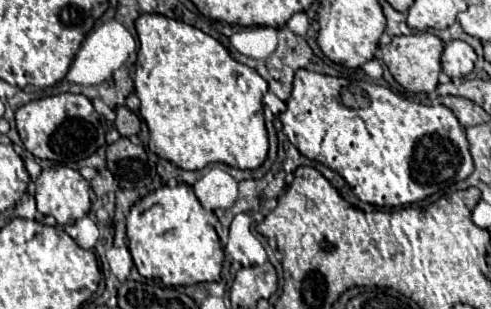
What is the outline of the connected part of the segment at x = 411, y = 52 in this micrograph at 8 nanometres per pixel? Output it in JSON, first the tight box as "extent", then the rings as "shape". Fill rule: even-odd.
{"extent":[383,32,443,92],"shape":[[[417,32],[409,36],[395,36],[391,44],[383,48],[383,62],[393,74],[395,82],[401,84],[409,92],[433,92],[437,86],[437,78],[441,74],[441,52],[443,42],[431,32]]]}

